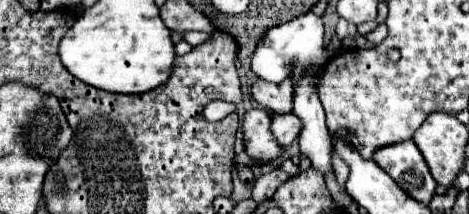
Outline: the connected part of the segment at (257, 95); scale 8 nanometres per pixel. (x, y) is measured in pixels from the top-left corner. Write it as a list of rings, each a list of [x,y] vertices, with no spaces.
[[[257,80],[251,86],[253,100],[263,108],[273,110],[275,114],[287,114],[293,108],[293,80],[283,80],[281,84],[269,84],[265,80]]]

